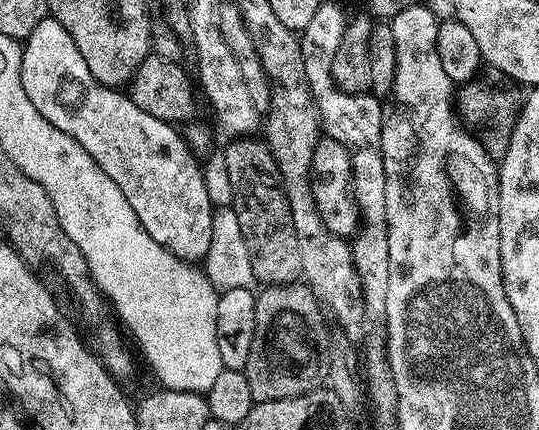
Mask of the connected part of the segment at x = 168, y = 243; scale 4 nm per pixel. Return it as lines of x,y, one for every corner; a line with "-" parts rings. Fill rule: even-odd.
51,16
44,18
35,27
35,32
24,39
21,75
23,92
27,92
31,104
35,104
35,108
39,108
41,115
55,124
59,132
67,132
67,136
78,142
89,153
91,160
95,160
95,164
99,164
99,168
103,168
103,172
107,172
107,176
119,184
119,192
123,192
123,196
127,196
127,204
135,208
135,216
139,216
139,224
143,224
147,236
184,262
200,263
210,245
215,207
209,199
206,171
202,163
200,166
193,159
194,151
190,143
186,139
185,143
177,135
178,127
163,120
155,120
155,116
143,112
139,104
130,100
128,93
99,84
95,76
91,76
91,68
87,68
79,48
75,48
71,32
67,32
67,28
63,28
63,24

